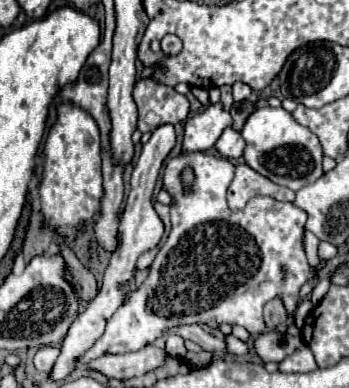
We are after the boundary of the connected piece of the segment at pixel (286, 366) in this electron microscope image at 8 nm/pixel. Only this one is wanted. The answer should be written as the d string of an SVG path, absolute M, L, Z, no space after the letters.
M307 346L295 350L291 356L287 356L279 364L281 372L313 372L315 368L317 368L315 358L313 358L313 354L311 354L311 350Z

